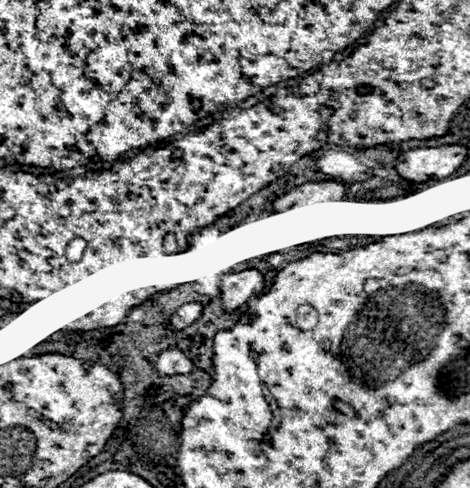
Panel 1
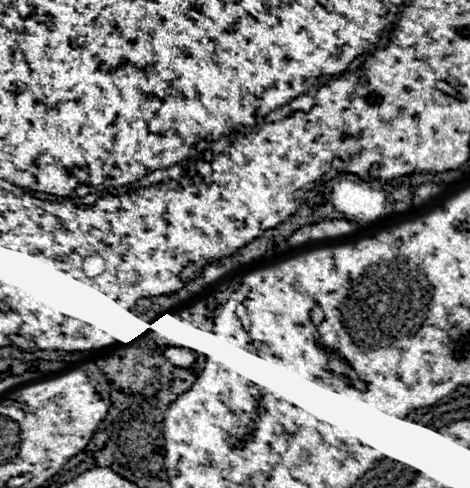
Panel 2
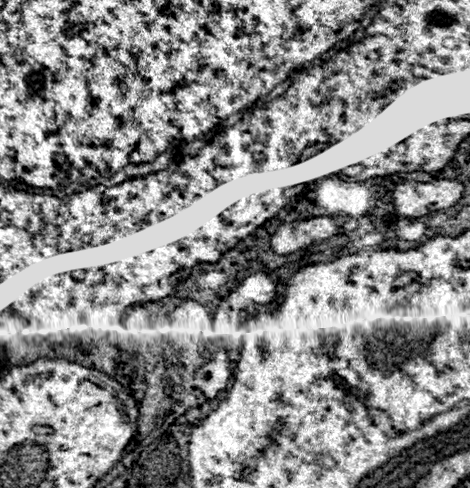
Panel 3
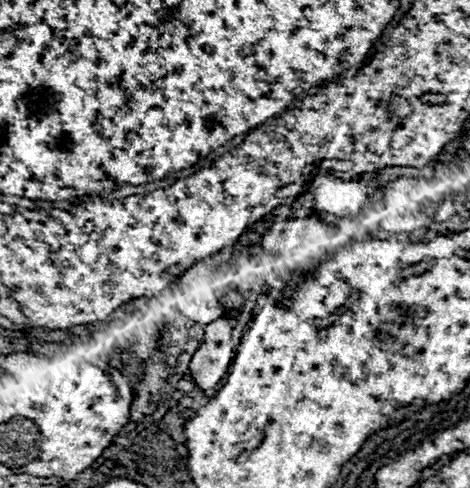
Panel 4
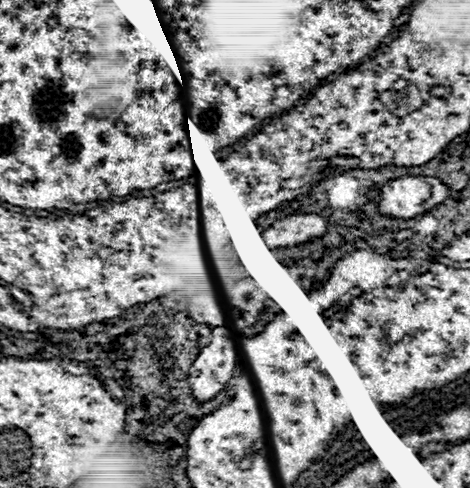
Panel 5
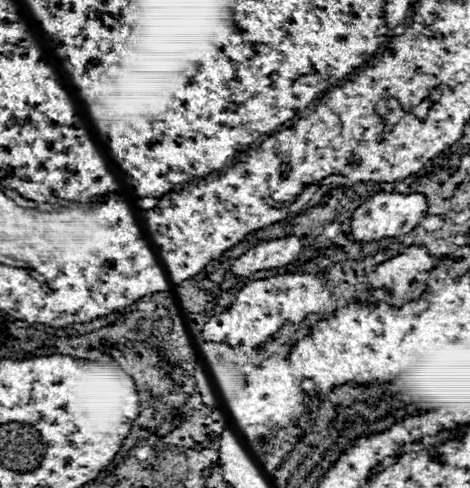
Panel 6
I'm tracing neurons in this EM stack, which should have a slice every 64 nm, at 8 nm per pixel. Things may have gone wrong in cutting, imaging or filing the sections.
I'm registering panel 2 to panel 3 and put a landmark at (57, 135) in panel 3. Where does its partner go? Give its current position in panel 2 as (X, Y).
(75, 152)

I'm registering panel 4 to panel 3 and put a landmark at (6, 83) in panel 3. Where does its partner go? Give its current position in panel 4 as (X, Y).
(11, 102)

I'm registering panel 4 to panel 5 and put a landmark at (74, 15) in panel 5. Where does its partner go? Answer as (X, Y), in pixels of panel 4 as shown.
(62, 17)

